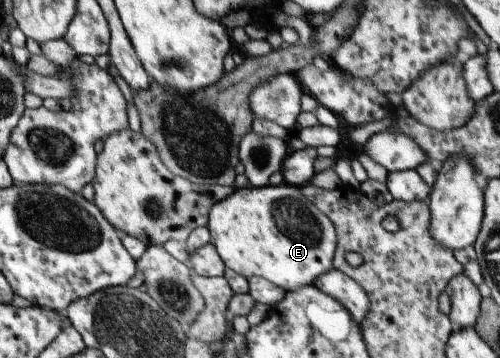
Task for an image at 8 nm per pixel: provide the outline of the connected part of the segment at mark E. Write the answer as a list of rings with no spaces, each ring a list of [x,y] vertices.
[[[282,184],[237,189],[228,198],[217,202],[208,215],[208,230],[213,238],[213,246],[226,268],[237,272],[247,280],[251,276],[265,278],[271,284],[283,288],[285,292],[299,290],[301,286],[313,286],[313,282],[333,270],[333,260],[337,248],[337,232],[327,214],[323,214],[311,200],[305,199],[301,187]]]

